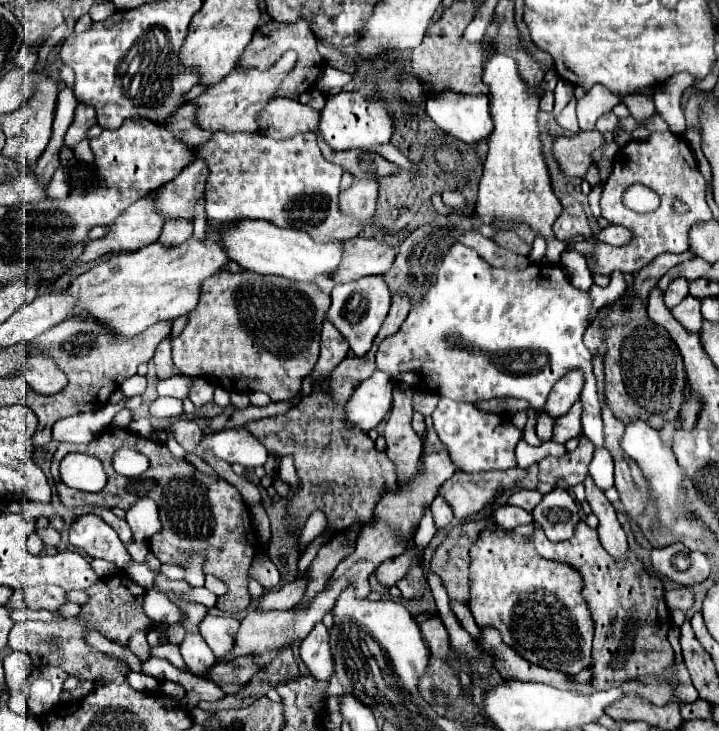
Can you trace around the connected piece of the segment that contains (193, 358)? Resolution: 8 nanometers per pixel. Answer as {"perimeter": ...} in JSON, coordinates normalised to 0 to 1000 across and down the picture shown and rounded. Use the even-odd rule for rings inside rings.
{"perimeter":[[[307,371],[305,376],[296,376],[293,382],[288,382],[288,387],[282,387],[280,398],[277,398],[277,420],[271,420],[271,425],[266,425],[266,431],[260,434],[260,445],[252,453],[249,461],[238,461],[238,486],[241,486],[241,499],[257,510],[257,513],[268,513],[268,516],[282,516],[291,524],[296,524],[299,529],[310,529],[316,535],[327,535],[327,538],[355,538],[355,535],[366,535],[377,543],[380,551],[391,551],[391,549],[402,549],[410,538],[419,535],[421,518],[433,510],[433,505],[441,497],[444,488],[444,458],[446,458],[446,447],[452,439],[452,425],[458,423],[458,404],[452,398],[446,398],[446,393],[441,393],[438,387],[410,387],[394,379],[377,379],[377,376],[357,376],[349,371],[335,371],[335,373],[321,373],[321,371]]]}

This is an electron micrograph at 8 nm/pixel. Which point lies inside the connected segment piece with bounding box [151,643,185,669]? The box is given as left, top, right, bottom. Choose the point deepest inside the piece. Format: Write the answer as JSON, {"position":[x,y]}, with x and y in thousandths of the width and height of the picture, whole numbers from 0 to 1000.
{"position":[234,891]}

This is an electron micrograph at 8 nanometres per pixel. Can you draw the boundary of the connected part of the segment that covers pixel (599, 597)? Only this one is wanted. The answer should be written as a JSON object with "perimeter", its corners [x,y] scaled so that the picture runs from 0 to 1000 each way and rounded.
{"perimeter":[[[805,713],[800,718],[800,732],[783,743],[766,743],[758,732],[755,724],[747,721],[744,732],[741,732],[741,743],[750,754],[750,759],[761,762],[761,765],[775,765],[775,767],[789,767],[794,770],[800,778],[808,781],[811,787],[811,819],[816,822],[825,850],[828,850],[828,874],[825,874],[825,940],[830,940],[833,945],[843,945],[850,941],[864,941],[875,951],[892,951],[900,953],[905,962],[914,966],[925,964],[930,959],[936,959],[936,940],[928,940],[928,934],[917,937],[917,940],[894,940],[894,934],[889,934],[889,929],[894,929],[894,923],[922,923],[922,918],[928,918],[928,912],[936,912],[936,888],[928,877],[928,863],[933,858],[933,839],[930,830],[925,825],[922,817],[922,798],[919,792],[905,784],[903,778],[897,778],[894,767],[875,751],[869,765],[855,765],[850,762],[836,740],[828,724],[816,721],[814,713]]]}

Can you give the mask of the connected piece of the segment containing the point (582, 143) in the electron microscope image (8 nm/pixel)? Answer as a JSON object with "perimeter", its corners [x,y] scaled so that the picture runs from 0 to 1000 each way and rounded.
{"perimeter":[[[808,179],[803,187],[775,187],[769,193],[769,218],[775,220],[777,231],[789,242],[814,242],[814,234],[819,231],[822,209],[828,201],[833,201],[839,193],[836,182],[828,179]]]}

